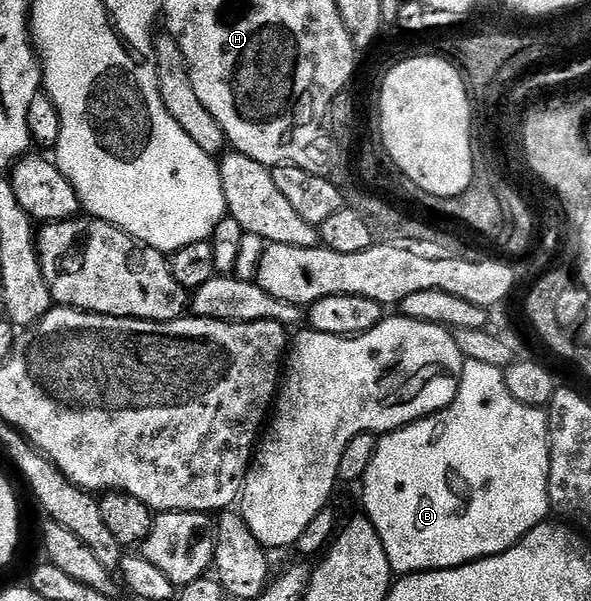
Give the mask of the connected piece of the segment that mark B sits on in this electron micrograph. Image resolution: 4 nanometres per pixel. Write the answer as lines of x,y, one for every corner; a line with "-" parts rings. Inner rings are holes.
466,361
461,373
459,392
448,408
440,410
438,414
428,414
426,418
420,418
410,426
401,426
377,438
375,456
371,456
371,468
367,468
361,488
361,502
365,505
364,517
369,518
371,524
375,524
375,532
379,532
383,548
387,548
387,560
394,575
421,574
425,570
454,570
468,562
502,554
507,548
514,546
524,534
531,532
550,517
549,415
540,406
519,404
519,400
515,400
515,396
507,392
502,367

